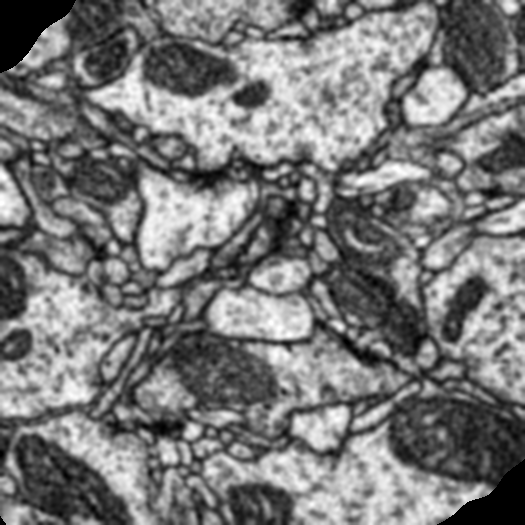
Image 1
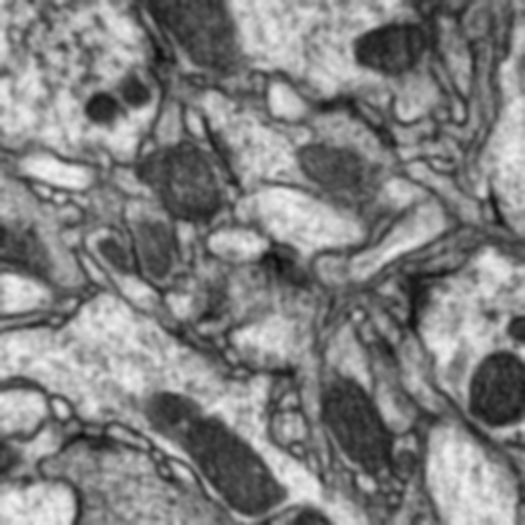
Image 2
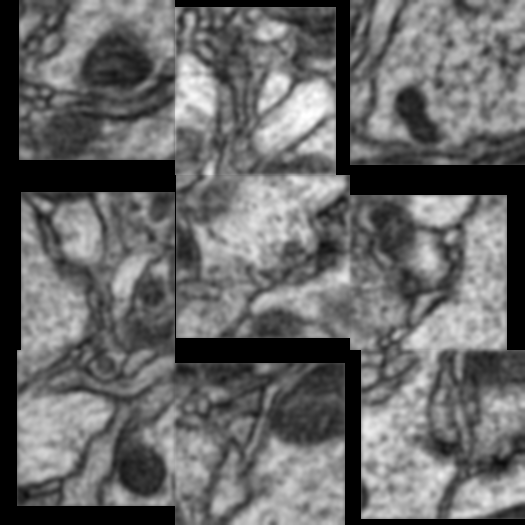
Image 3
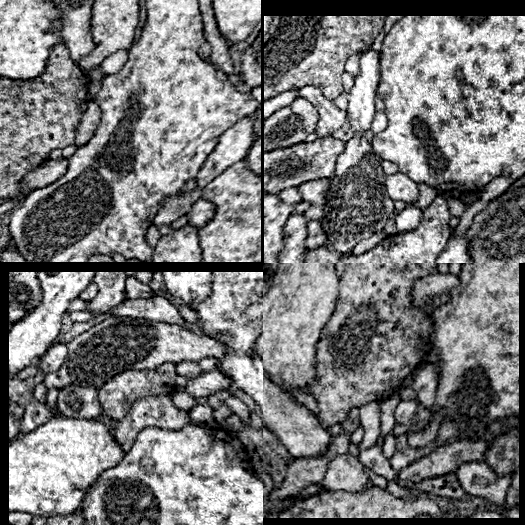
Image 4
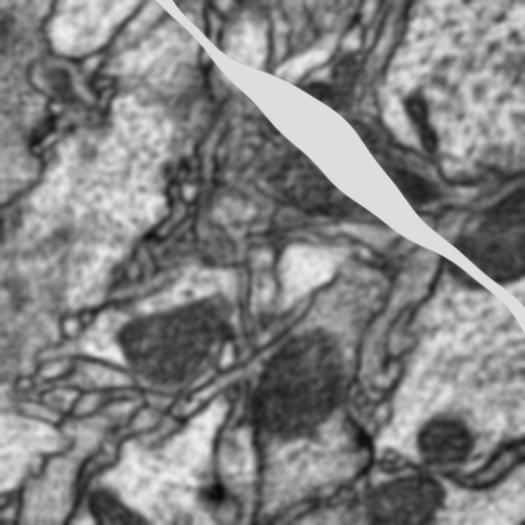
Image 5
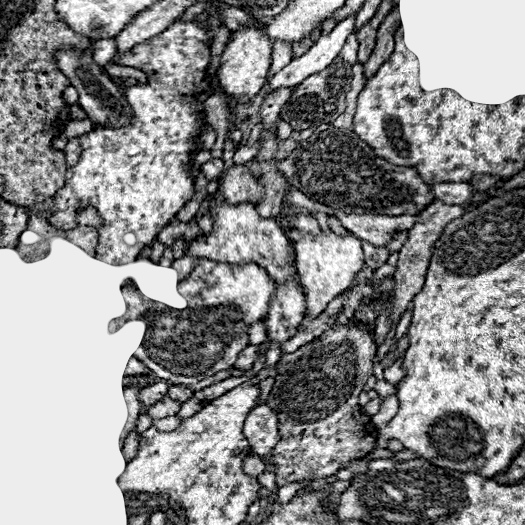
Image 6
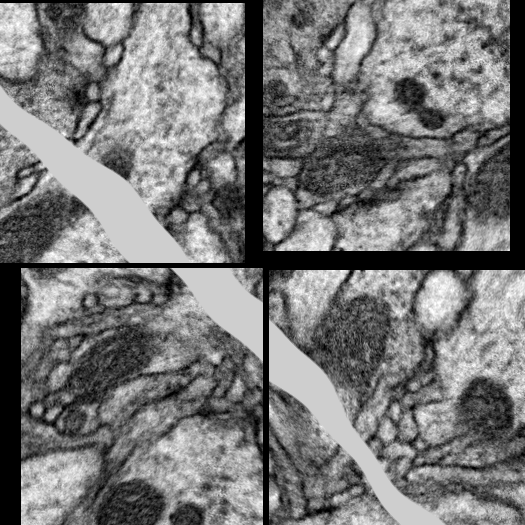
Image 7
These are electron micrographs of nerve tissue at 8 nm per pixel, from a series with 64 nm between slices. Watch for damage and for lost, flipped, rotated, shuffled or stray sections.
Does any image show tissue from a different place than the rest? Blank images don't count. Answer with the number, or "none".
none

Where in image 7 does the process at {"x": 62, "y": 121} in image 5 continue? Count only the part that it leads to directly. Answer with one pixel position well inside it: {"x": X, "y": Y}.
{"x": 91, "y": 111}

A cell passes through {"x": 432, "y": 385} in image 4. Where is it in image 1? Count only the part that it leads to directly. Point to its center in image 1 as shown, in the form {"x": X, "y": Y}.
{"x": 241, "y": 451}

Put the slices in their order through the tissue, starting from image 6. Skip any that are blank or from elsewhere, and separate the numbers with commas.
6, 5, 3, 1, 7, 2, 4

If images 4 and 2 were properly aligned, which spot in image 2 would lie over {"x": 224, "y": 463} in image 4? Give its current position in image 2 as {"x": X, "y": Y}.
{"x": 448, "y": 290}

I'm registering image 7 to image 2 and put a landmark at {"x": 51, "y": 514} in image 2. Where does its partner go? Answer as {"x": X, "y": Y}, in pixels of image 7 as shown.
{"x": 11, "y": 59}

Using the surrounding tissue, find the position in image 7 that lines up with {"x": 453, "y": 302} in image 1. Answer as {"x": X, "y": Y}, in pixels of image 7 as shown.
{"x": 403, "y": 108}

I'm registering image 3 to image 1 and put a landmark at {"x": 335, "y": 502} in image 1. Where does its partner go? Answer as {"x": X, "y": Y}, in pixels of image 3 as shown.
{"x": 300, "y": 512}

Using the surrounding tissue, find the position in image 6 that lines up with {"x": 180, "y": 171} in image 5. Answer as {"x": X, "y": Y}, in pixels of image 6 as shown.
{"x": 202, "y": 155}

